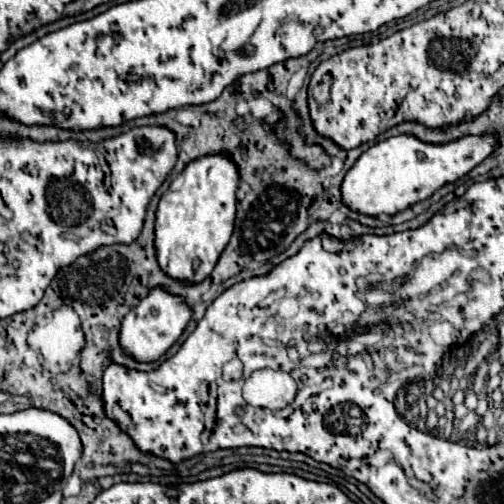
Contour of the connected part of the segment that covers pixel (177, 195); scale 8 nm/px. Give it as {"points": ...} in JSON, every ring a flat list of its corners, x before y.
{"points":[[227,153,203,155,187,163,159,201,155,221,155,249,161,269,181,281,199,283,215,267,229,243,237,211,239,169]]}

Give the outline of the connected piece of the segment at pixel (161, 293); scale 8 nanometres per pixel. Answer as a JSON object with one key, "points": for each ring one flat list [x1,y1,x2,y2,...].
{"points":[[155,287,135,309,131,309,131,313,127,313,127,317,121,323,119,341,123,349,137,361,155,361,179,339,191,317,193,311,183,297,171,295,163,287]]}

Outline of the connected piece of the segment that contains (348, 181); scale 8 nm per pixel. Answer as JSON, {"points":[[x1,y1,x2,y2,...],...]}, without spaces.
{"points":[[495,133,465,135,451,143,423,143,415,135,397,135,369,147,347,171,341,185,343,203,363,215,395,215,431,197,445,183,453,183,499,147]]}

